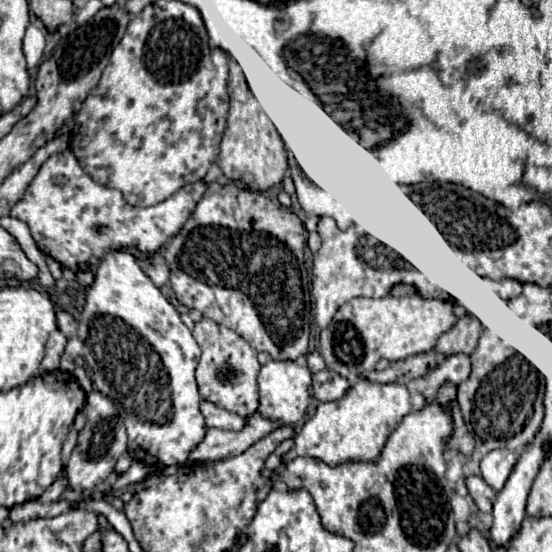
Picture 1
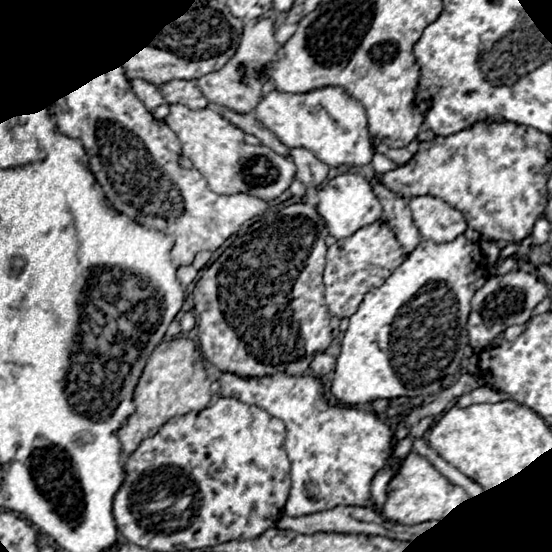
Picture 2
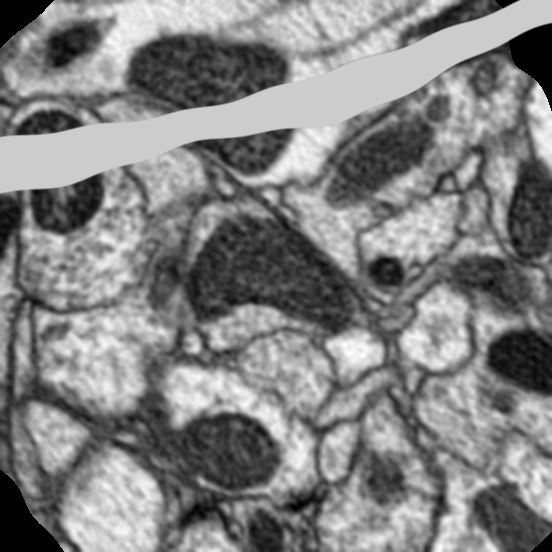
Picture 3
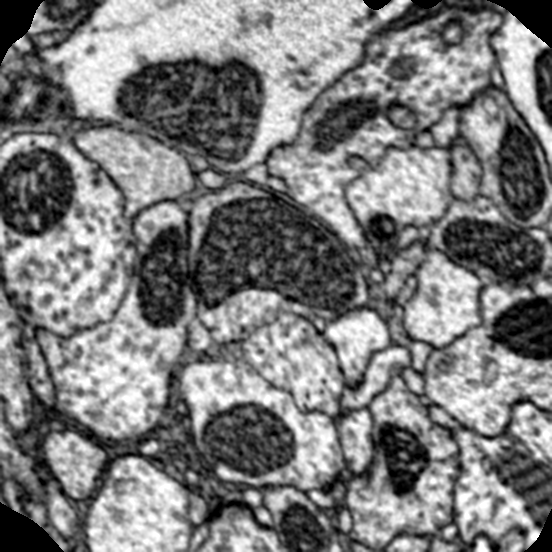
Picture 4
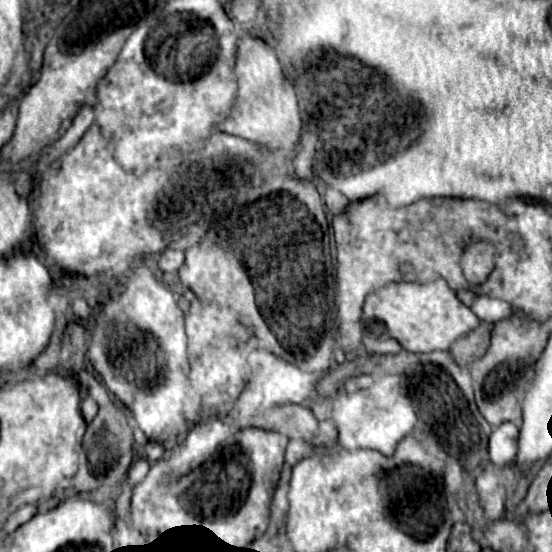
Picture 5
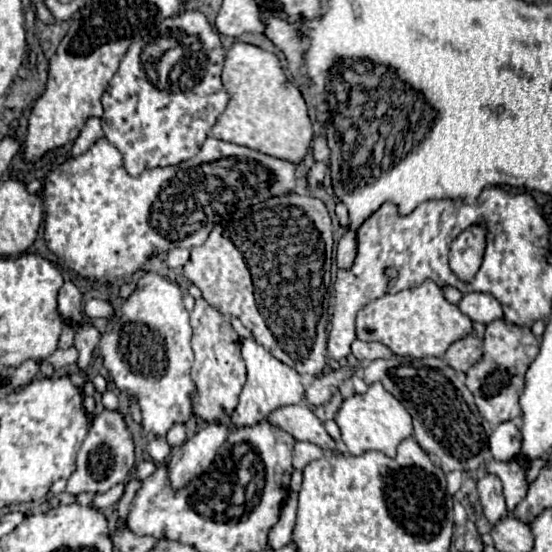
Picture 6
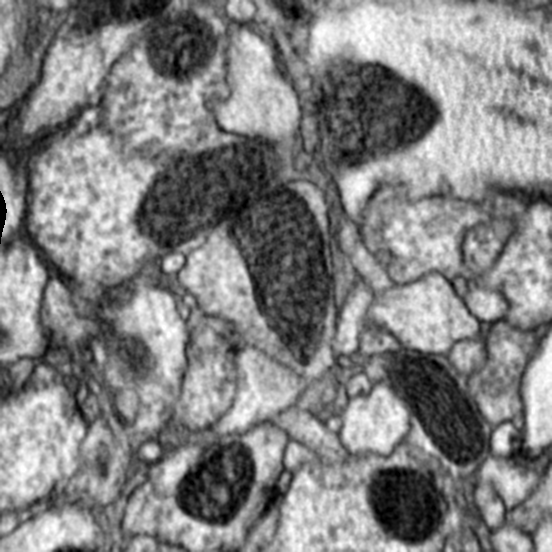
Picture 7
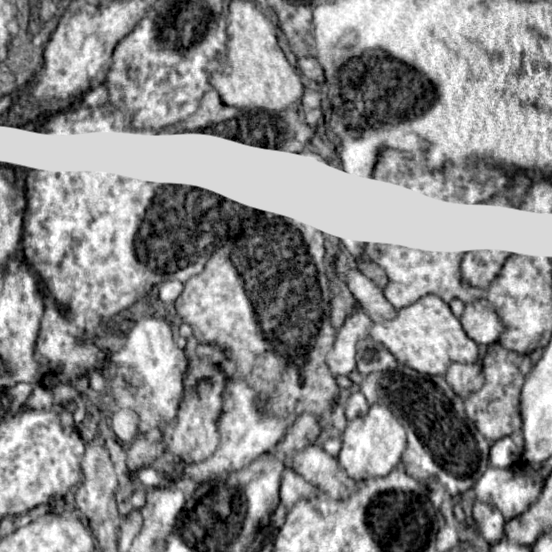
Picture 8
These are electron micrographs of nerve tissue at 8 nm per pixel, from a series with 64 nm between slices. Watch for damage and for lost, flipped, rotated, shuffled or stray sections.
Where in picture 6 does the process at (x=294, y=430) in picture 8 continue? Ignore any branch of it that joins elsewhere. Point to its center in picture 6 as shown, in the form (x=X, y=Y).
(x=321, y=390)

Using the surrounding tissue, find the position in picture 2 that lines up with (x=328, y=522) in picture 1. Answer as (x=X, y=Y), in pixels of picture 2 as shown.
(x=410, y=76)

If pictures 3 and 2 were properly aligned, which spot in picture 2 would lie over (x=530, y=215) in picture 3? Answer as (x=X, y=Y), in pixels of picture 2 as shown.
(x=193, y=41)

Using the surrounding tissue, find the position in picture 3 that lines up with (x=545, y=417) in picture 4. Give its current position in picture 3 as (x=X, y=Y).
(x=539, y=459)

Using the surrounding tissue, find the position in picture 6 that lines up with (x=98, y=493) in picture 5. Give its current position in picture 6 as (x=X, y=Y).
(x=97, y=495)

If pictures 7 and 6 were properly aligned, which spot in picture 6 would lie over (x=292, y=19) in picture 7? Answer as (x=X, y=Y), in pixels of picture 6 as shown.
(x=299, y=23)

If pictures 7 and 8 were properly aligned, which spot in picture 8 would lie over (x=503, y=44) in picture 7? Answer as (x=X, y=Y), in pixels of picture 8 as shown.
(x=505, y=28)

